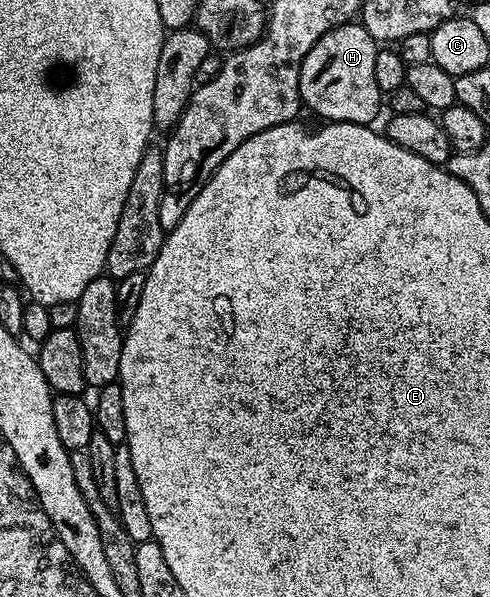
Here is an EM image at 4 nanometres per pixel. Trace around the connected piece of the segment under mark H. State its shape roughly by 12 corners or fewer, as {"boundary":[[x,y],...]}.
{"boundary":[[360,22],[323,34],[301,63],[304,107],[372,125],[378,42]]}

